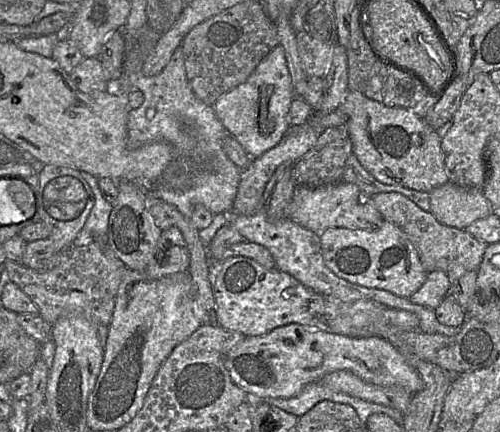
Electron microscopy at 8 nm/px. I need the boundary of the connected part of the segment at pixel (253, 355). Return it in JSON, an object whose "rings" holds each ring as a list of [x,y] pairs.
{"rings":[[[291,323],[260,336],[246,336],[226,356],[225,366],[238,387],[259,399],[291,398],[326,374],[346,370],[367,383],[399,387],[414,395],[424,383],[409,360],[379,336],[351,337]]]}

